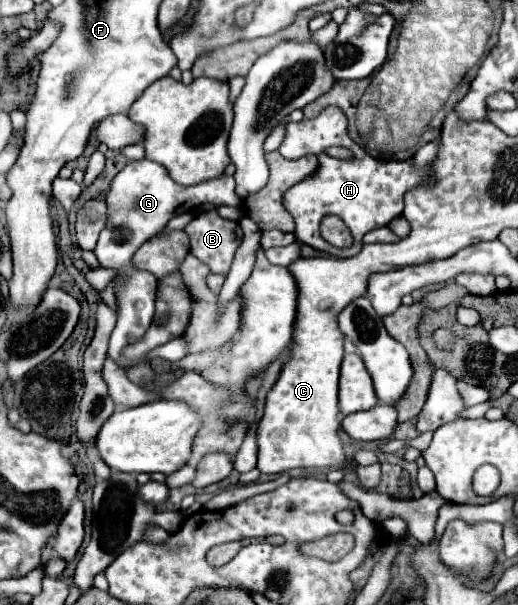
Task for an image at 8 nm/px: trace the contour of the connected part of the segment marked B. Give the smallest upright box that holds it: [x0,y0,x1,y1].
[184,210,242,276]

